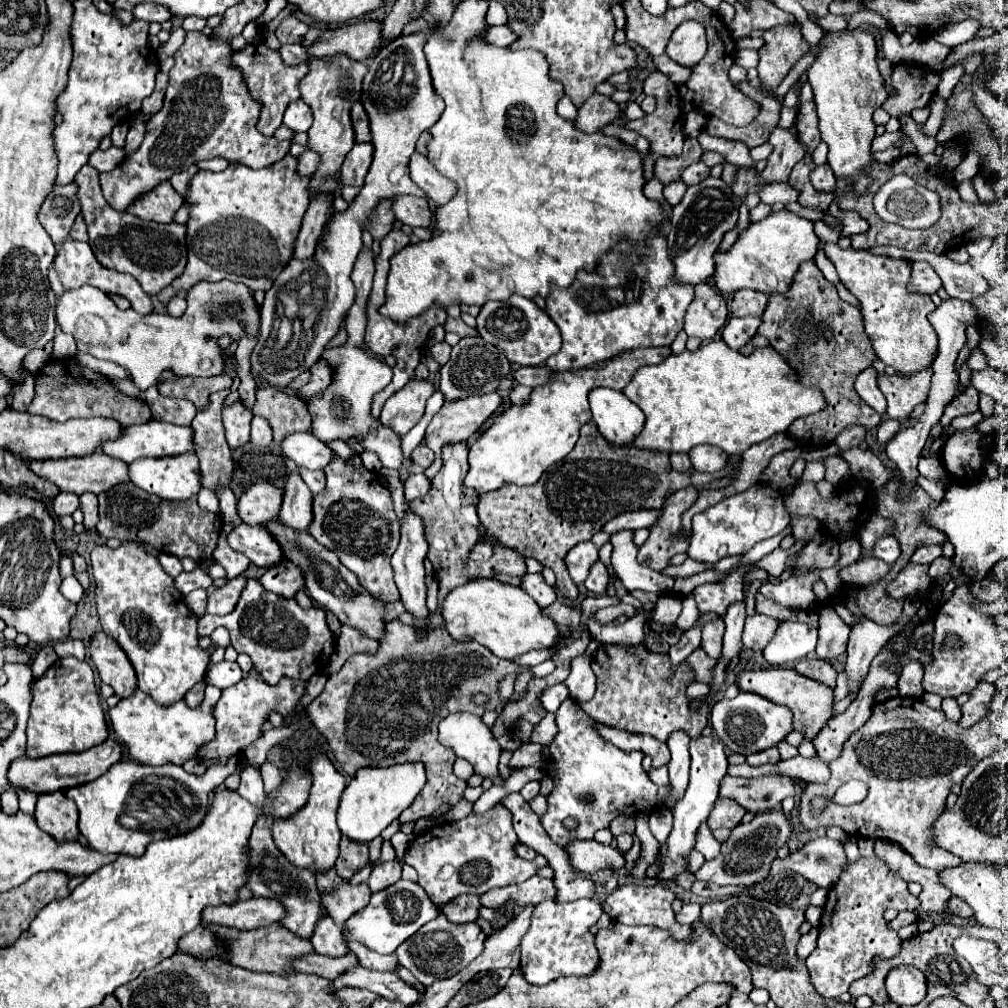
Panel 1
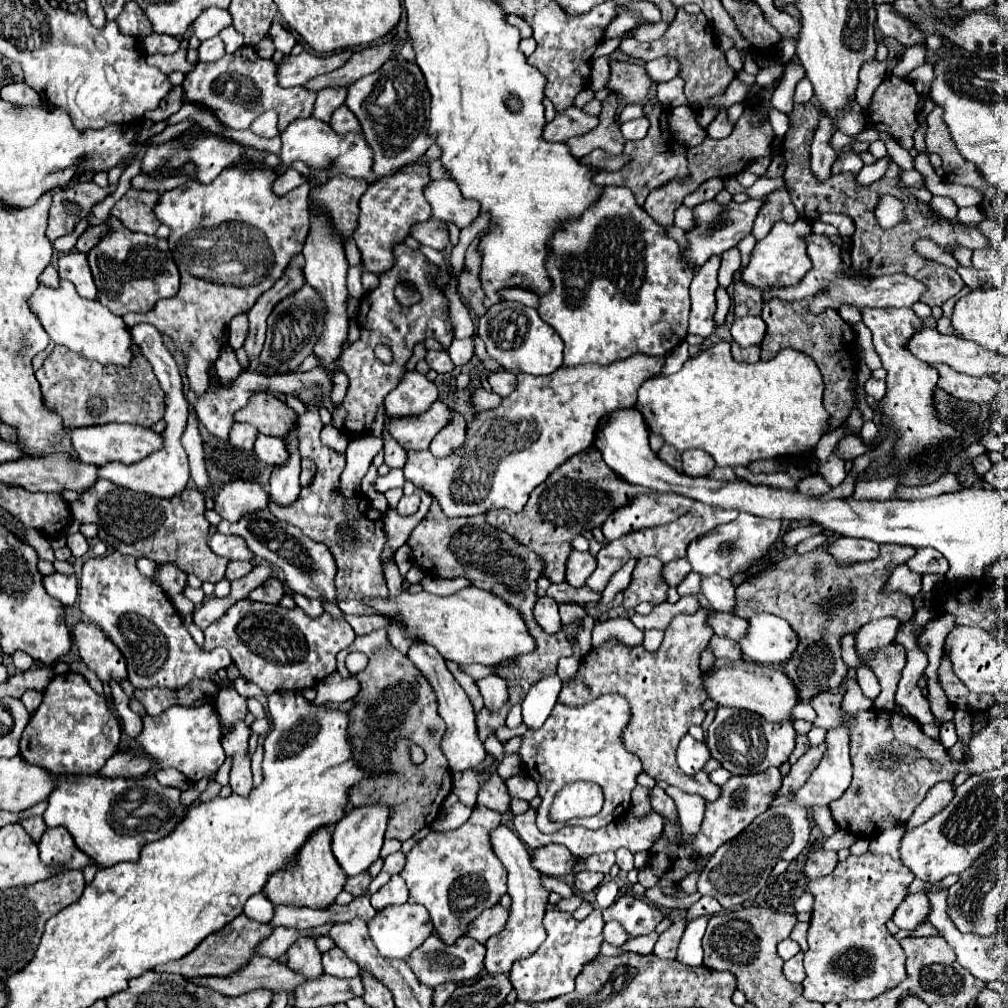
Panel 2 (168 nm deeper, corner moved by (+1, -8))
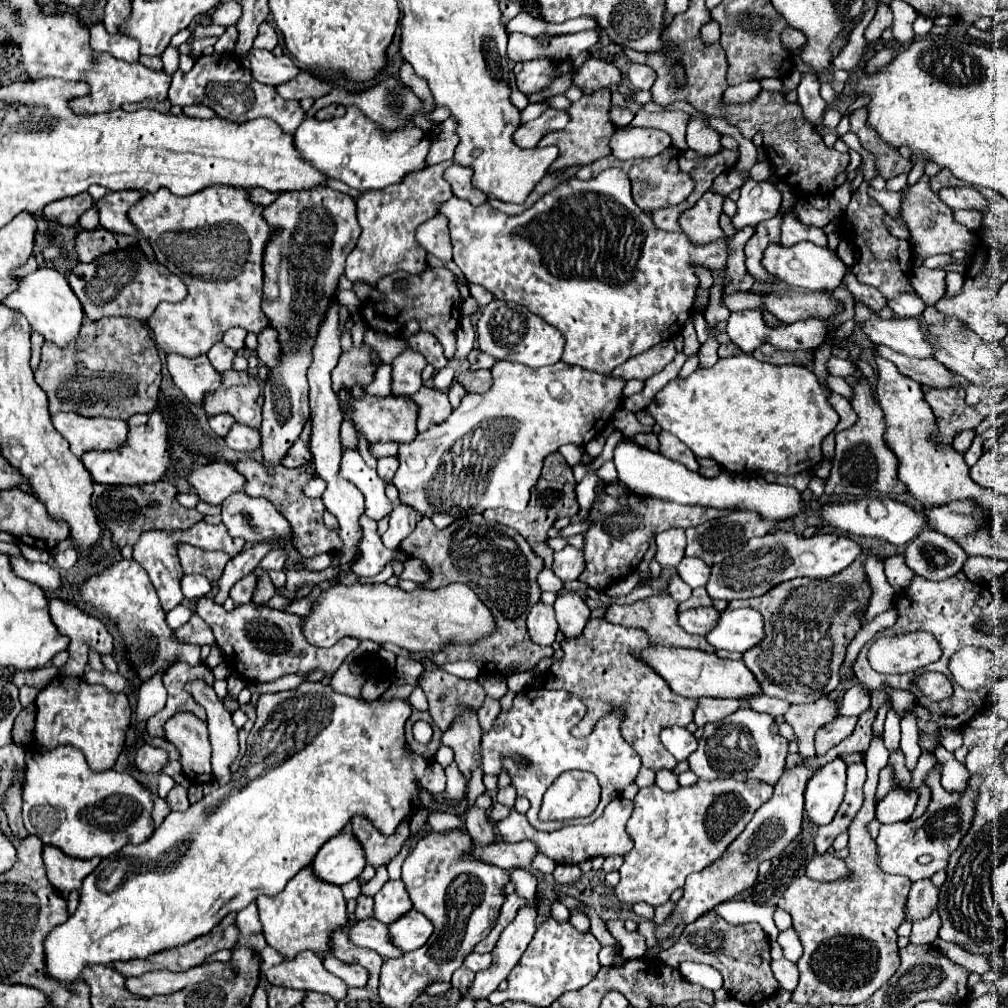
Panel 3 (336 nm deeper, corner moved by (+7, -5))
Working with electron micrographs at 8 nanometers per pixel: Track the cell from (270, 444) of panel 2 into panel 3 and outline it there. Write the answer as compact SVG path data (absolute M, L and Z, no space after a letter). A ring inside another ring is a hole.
M235 424L231 428L231 432L227 434L225 442L235 450L235 452L241 452L241 454L253 454L261 448L261 438L259 438L259 430L255 428L249 428L249 426L243 426L243 424Z

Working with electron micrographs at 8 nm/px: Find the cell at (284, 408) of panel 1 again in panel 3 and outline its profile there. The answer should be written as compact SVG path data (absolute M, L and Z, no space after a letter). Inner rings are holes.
M227 370L221 372L223 384L217 392L205 398L203 410L207 416L231 414L239 424L261 428L261 406L257 398L261 396L261 388L257 380L247 372Z

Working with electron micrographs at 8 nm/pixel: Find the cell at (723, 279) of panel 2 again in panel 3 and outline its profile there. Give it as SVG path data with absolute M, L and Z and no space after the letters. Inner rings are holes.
M751 354L719 358L709 368L697 368L687 378L671 380L645 410L655 418L655 426L677 436L695 456L713 458L729 472L779 472L789 476L811 470L823 460L821 440L839 422L837 412L827 402L825 390L809 368L793 364L775 366L755 360Z

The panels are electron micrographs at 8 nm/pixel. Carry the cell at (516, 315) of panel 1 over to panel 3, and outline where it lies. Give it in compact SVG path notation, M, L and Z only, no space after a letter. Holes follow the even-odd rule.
M497 298L489 302L489 306L485 306L481 312L481 318L477 322L477 342L481 352L495 356L497 360L511 360L531 368L541 368L559 362L565 344L561 332L547 324L543 318L535 316L517 302Z

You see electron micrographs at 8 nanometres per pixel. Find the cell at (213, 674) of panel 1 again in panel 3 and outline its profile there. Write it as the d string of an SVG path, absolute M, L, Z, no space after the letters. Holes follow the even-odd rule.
M305 682L297 690L261 694L261 698L257 702L257 722L255 722L255 726L253 726L253 730L249 732L249 738L247 738L247 752L241 758L241 768L233 774L231 782L227 786L221 786L215 792L203 796L197 804L191 804L189 810L171 812L147 842L137 844L137 846L129 844L129 846L121 848L121 852L117 852L115 856L107 856L107 858L101 860L101 864L83 880L77 910L63 924L59 924L59 928L53 928L49 932L49 936L43 940L43 946L45 946L45 974L53 980L59 980L59 984L65 984L69 988L69 986L73 986L81 980L83 968L87 968L91 964L113 964L113 962L125 962L125 960L153 956L157 952L169 950L169 948L179 948L183 944L189 944L197 936L209 934L229 912L243 910L245 906L249 906L261 894L267 894L267 896L279 894L285 888L285 884L303 866L313 862L317 850L329 838L337 836L355 814L367 816L381 834L393 834L397 824L403 818L411 818L415 808L419 806L419 790L415 786L415 780L419 780L421 786L427 788L431 794L437 794L437 792L445 790L445 774L443 774L441 764L437 764L435 760L433 762L423 760L421 756L411 754L405 748L403 724L409 718L409 714L411 714L411 706L405 700L367 702L367 700L351 698L351 696L345 696L345 694L337 694L327 684L321 684L321 682Z

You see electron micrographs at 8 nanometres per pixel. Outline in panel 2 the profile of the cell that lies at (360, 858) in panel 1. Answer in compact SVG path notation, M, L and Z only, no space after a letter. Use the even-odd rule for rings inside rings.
M365 871L363 875L355 875L355 879L347 879L345 891L349 891L353 897L363 897L367 893L367 889L369 889L369 883L371 883L371 877Z

